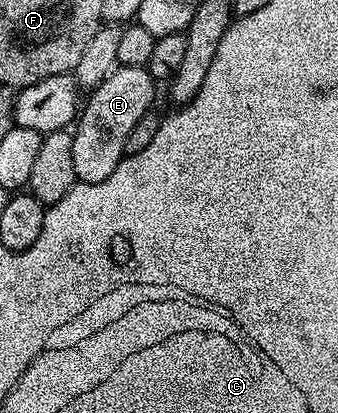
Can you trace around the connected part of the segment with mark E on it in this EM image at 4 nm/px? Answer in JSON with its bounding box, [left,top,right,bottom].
[73,66,157,184]

